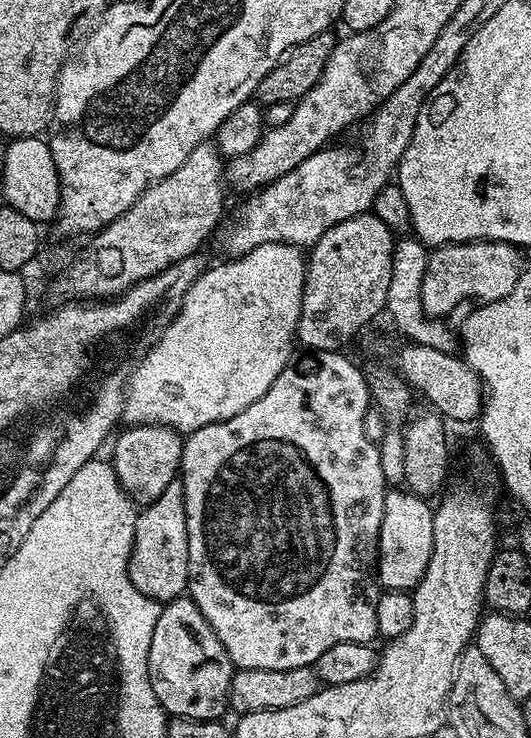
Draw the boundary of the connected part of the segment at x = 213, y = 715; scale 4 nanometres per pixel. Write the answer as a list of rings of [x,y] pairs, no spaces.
[[[187,595],[177,600],[169,600],[160,609],[158,626],[154,626],[154,638],[150,638],[148,651],[148,673],[150,686],[154,686],[154,694],[158,694],[158,702],[169,717],[182,720],[214,720],[219,721],[220,715],[229,711],[228,695],[234,665],[226,654],[222,642],[218,642],[218,634],[206,622],[202,610]]]

